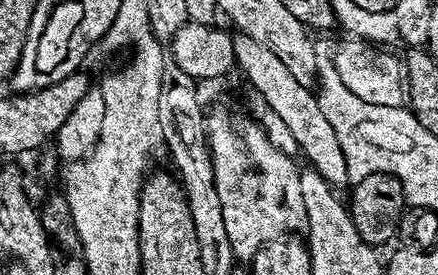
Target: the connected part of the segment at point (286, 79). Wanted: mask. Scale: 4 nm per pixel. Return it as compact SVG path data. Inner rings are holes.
M245 35L234 37L234 60L237 68L242 68L244 76L250 80L249 88L255 93L264 95L264 103L284 119L288 126L288 131L292 131L293 138L296 139L301 156L306 156L309 164L318 172L331 187L347 184L346 160L344 151L340 147L340 139L324 111L320 107L317 96L307 85L292 79L292 71L284 67L280 57L274 51L268 51L256 39Z

